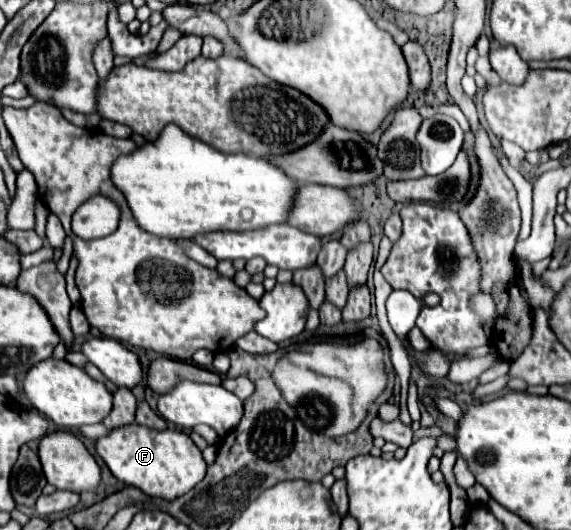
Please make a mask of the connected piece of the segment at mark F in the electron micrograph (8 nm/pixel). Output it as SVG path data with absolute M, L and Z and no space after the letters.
M128 424L108 430L108 434L96 438L94 444L100 458L120 482L136 486L150 496L160 496L168 500L174 500L176 496L192 490L204 478L208 466L190 436L176 428L152 430L140 424Z

